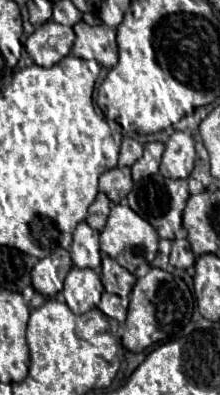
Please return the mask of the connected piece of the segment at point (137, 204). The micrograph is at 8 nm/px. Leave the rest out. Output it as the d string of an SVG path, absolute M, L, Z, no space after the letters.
M153 174L153 176L133 184L133 190L127 196L127 204L133 212L143 216L143 220L147 220L161 238L173 240L175 232L181 228L181 214L187 204L187 198L189 198L187 180L173 180L173 178L165 178L161 174Z

